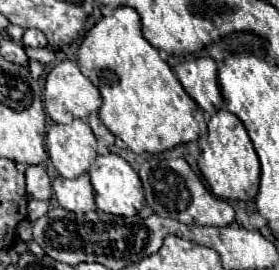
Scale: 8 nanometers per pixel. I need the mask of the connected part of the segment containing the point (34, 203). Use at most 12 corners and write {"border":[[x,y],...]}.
{"border":[[28,200],[28,220],[42,218],[48,212],[48,202]]}

